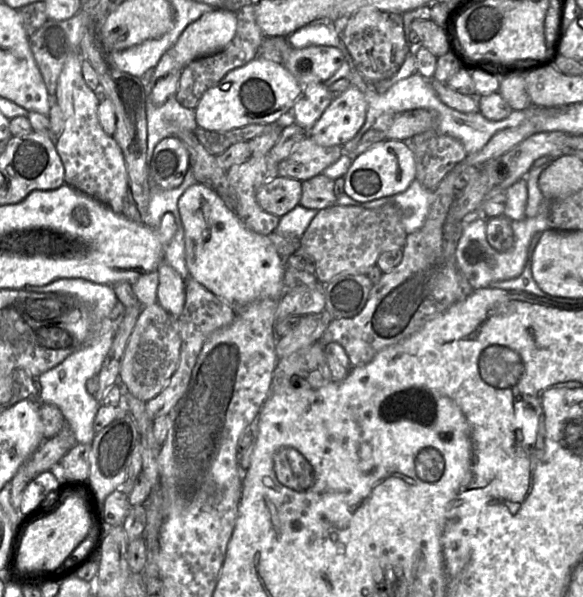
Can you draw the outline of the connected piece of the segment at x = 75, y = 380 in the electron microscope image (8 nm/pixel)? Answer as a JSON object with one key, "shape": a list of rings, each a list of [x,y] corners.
{"shape":[[[59,279],[43,286],[26,286],[24,290],[38,293],[59,292],[80,299],[88,308],[92,321],[89,342],[69,355],[59,365],[36,378],[38,398],[42,403],[56,405],[63,413],[67,425],[74,431],[76,443],[91,445],[96,432],[94,418],[101,403],[88,393],[86,382],[98,375],[122,323],[125,307],[118,300],[112,284],[98,284],[85,279]]]}

